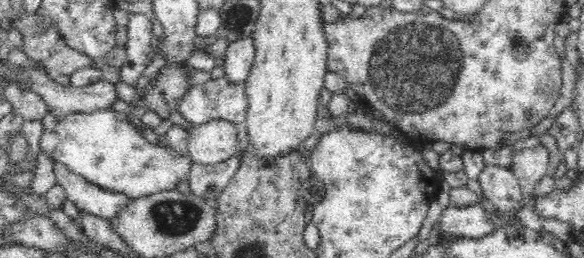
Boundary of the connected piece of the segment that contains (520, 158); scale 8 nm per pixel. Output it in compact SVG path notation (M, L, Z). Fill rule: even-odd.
M540 144L534 148L516 151L509 169L519 179L522 191L529 197L533 193L535 184L545 176L547 166L549 166L549 150Z

